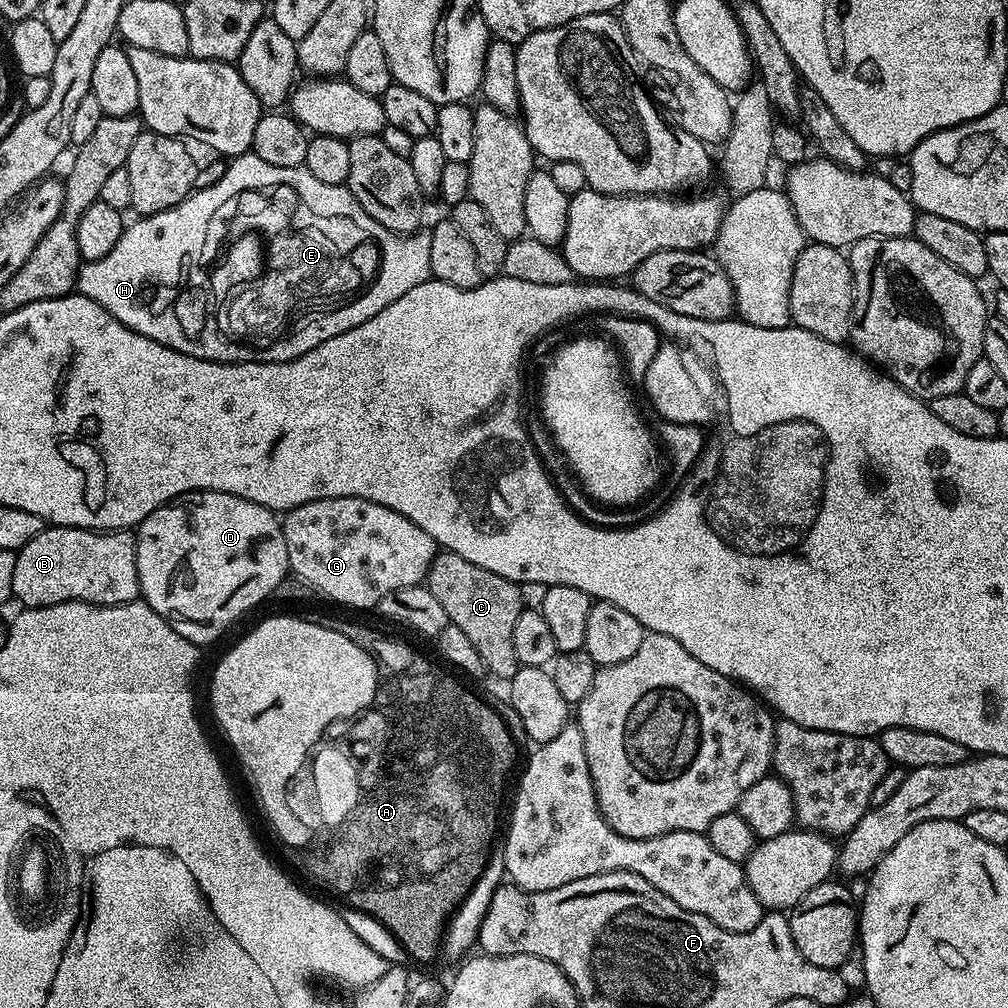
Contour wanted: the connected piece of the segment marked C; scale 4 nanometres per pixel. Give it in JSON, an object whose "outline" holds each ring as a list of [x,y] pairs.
{"outline":[[[440,550],[432,560],[426,586],[430,594],[438,598],[442,610],[446,610],[448,623],[458,626],[458,630],[470,638],[485,669],[503,682],[511,681],[518,667],[514,654],[514,626],[518,623],[518,614],[525,609],[520,585],[502,578],[502,574],[482,570],[482,566],[474,566],[474,562],[458,558],[458,554]]]}

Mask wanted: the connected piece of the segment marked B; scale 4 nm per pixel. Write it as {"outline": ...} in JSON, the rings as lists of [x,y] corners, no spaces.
{"outline":[[[45,526],[40,533],[34,538],[30,538],[30,542],[26,542],[26,546],[22,546],[16,552],[16,561],[14,562],[14,582],[12,583],[13,597],[18,601],[21,600],[21,605],[24,608],[45,608],[51,604],[70,604],[73,602],[79,602],[81,604],[131,604],[140,596],[140,583],[138,582],[138,558],[136,557],[136,537],[131,531],[128,530],[93,530],[90,528],[62,528],[59,526]]]}

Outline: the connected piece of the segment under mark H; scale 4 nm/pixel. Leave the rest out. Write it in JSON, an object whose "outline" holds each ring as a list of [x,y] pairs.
{"outline":[[[167,208],[153,216],[140,216],[133,224],[131,221],[125,227],[122,238],[118,238],[118,242],[114,242],[114,250],[110,250],[110,254],[97,260],[81,263],[80,274],[76,278],[76,288],[79,295],[98,302],[98,306],[102,306],[102,310],[106,310],[111,316],[118,318],[118,322],[122,322],[122,326],[199,360],[213,360],[219,364],[241,364],[242,362],[269,364],[272,361],[293,360],[314,350],[314,346],[326,342],[326,338],[334,338],[338,334],[346,334],[346,330],[350,330],[354,326],[362,326],[362,322],[374,318],[374,314],[378,314],[378,310],[386,310],[386,306],[390,306],[390,302],[402,298],[402,294],[406,294],[406,290],[414,290],[414,286],[426,282],[432,275],[430,238],[427,231],[417,230],[411,234],[391,232],[386,230],[386,226],[382,226],[375,220],[372,223],[372,232],[376,232],[376,236],[380,236],[380,240],[384,240],[384,252],[378,257],[380,280],[376,282],[376,290],[371,290],[366,296],[363,296],[363,299],[356,300],[351,306],[336,311],[336,320],[331,315],[311,316],[306,323],[298,326],[297,332],[289,336],[287,342],[281,342],[273,348],[258,350],[256,347],[237,346],[230,342],[230,334],[228,334],[230,324],[228,324],[224,312],[218,312],[214,306],[206,306],[206,304],[210,304],[210,300],[206,301],[206,290],[214,290],[214,282],[208,282],[208,278],[216,278],[216,276],[212,276],[212,272],[206,272],[202,268],[198,269],[198,272],[192,272],[192,284],[188,284],[188,292],[184,292],[184,284],[180,284],[180,292],[176,292],[176,248],[180,248],[180,236],[176,236],[176,216],[180,216],[180,212]]]}

